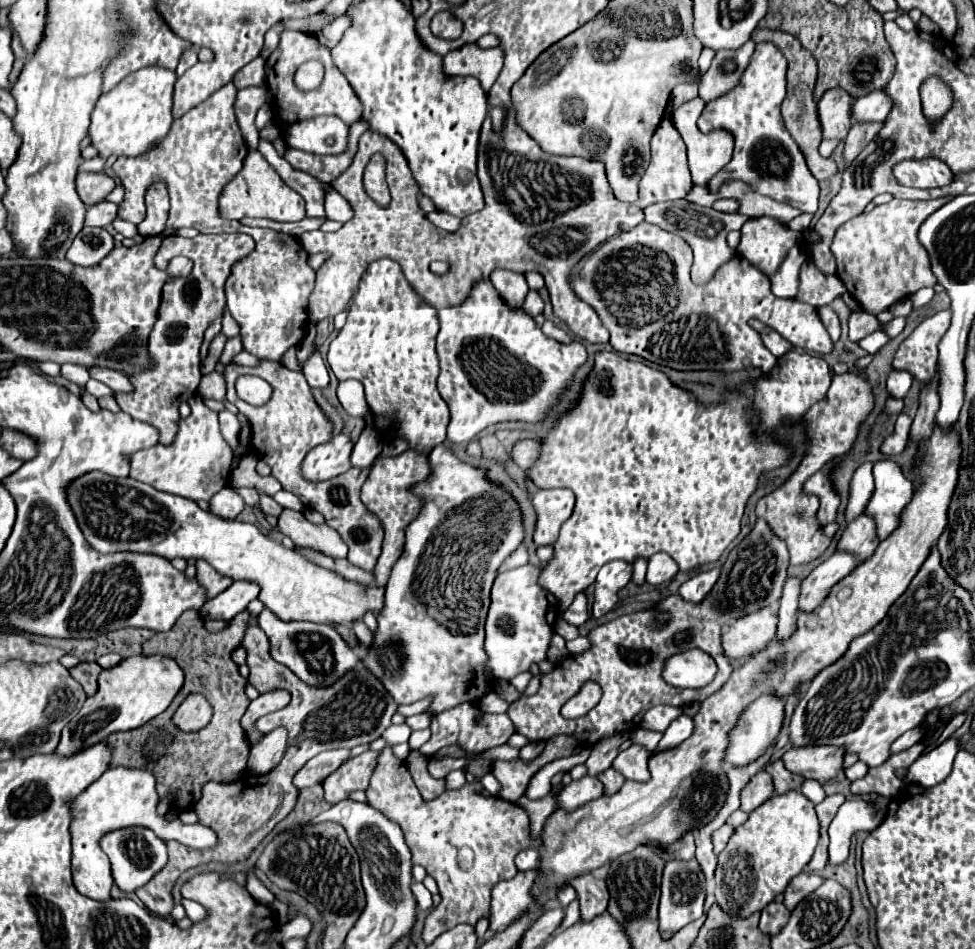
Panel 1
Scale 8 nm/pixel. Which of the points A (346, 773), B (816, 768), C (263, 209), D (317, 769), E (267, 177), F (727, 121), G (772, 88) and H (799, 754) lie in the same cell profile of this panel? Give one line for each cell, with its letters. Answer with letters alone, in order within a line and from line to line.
A
B H
C E
D
F G

